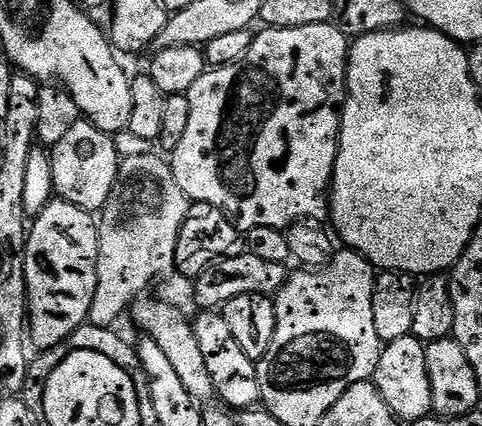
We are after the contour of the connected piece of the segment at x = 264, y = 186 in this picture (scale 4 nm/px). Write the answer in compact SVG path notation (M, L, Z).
M336 24L327 25L308 25L307 27L291 27L290 29L270 29L262 28L262 33L258 32L254 36L251 43L251 51L247 51L247 55L243 55L243 59L239 63L235 63L231 67L223 67L222 69L209 69L201 78L199 83L195 83L195 87L191 87L187 94L191 103L191 119L187 123L187 131L183 134L183 139L179 139L179 143L171 150L171 168L175 183L179 183L179 187L183 187L183 191L188 195L190 202L200 203L202 205L213 205L216 209L222 209L224 213L228 213L233 219L233 224L242 231L248 231L255 227L275 227L276 229L288 230L291 226L297 224L298 221L308 219L313 223L321 223L330 216L331 213L331 186L333 183L333 168L337 162L337 148L341 146L341 110L345 108L345 98L347 96L347 75L349 74L349 46L350 38L344 29Z

